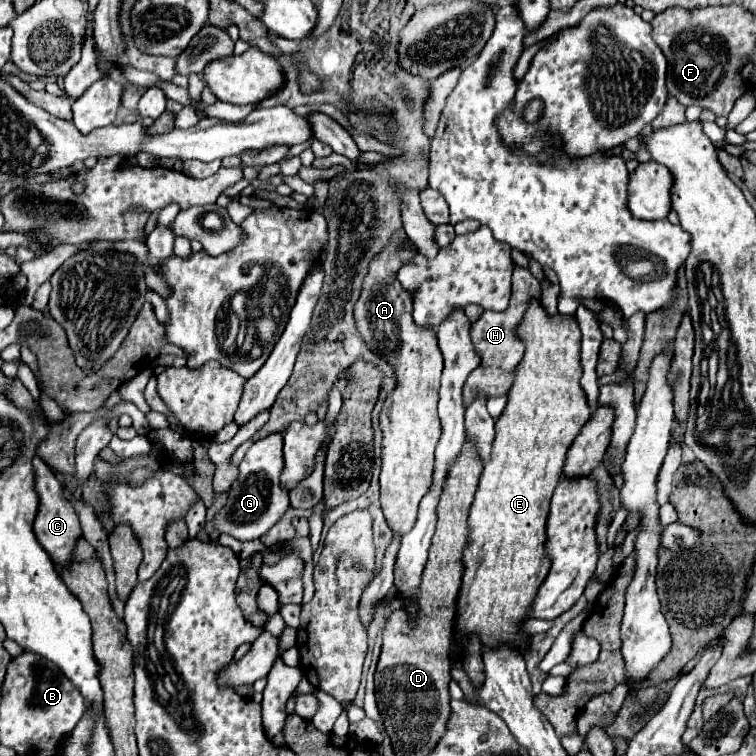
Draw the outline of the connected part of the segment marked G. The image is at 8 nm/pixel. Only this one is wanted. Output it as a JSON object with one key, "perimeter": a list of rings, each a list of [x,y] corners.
{"perimeter":[[[280,434],[266,436],[248,448],[244,460],[240,462],[240,478],[232,484],[224,510],[220,510],[216,516],[216,528],[220,532],[226,532],[238,540],[254,540],[268,532],[282,518],[282,514],[290,508],[288,492],[280,490],[282,462]]]}

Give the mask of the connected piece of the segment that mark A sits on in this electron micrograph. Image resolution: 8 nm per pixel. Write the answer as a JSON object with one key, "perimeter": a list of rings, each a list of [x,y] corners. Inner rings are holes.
{"perimeter":[[[404,230],[396,232],[384,254],[372,262],[364,278],[362,296],[356,302],[356,324],[360,334],[364,334],[364,340],[378,356],[392,364],[398,376],[398,386],[384,402],[380,414],[384,434],[380,502],[388,526],[398,536],[404,536],[414,528],[418,504],[432,488],[434,448],[442,434],[440,418],[436,414],[442,370],[440,348],[436,346],[436,334],[432,334],[432,330],[424,330],[412,322],[412,298],[408,298],[406,290],[396,282],[400,262],[406,262],[416,252],[414,248],[400,248],[402,238],[406,238]]]}

